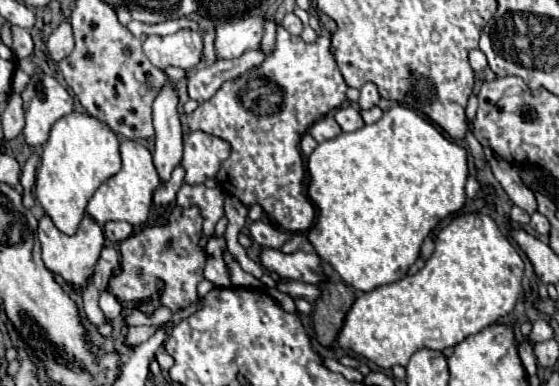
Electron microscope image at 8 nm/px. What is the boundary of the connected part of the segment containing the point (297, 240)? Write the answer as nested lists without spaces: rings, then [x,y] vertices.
[[[295,233],[292,238],[285,243],[281,249],[285,254],[301,250],[307,253],[315,254],[315,250],[311,244],[308,244],[307,236],[302,236],[302,233]]]

